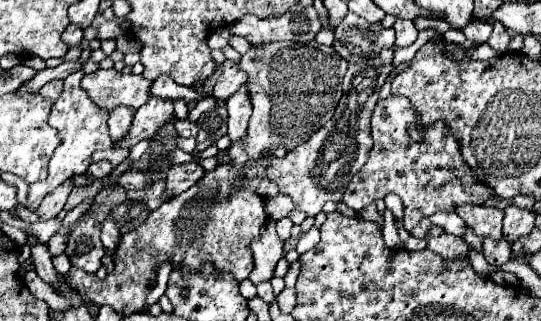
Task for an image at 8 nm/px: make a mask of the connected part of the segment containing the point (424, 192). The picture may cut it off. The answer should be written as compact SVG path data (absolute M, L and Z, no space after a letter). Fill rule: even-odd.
M388 95L376 103L372 115L374 147L370 159L364 169L352 177L342 197L350 209L360 211L370 203L384 199L388 193L396 193L404 203L404 227L406 231L412 231L420 219L438 211L456 211L456 205L462 203L484 205L484 201L496 197L492 189L472 177L472 169L468 169L464 159L460 159L460 145L456 137L452 137L452 129L448 129L448 125L442 121L434 121L434 125L420 125L420 129L424 129L424 137L416 143L408 137L408 129L412 125L416 125L416 109L412 109L406 97Z

